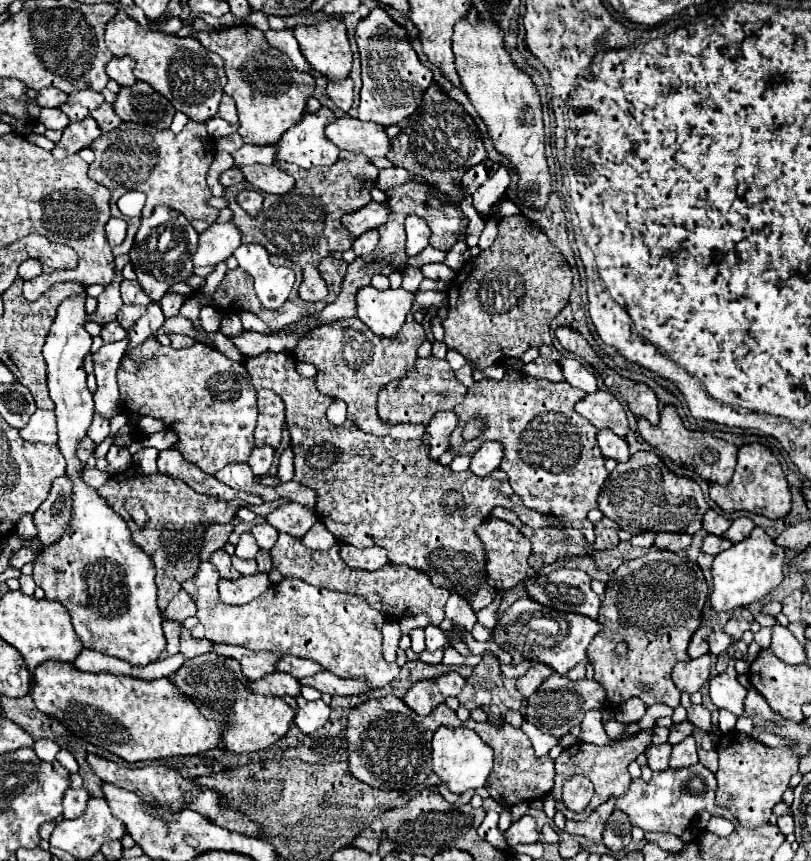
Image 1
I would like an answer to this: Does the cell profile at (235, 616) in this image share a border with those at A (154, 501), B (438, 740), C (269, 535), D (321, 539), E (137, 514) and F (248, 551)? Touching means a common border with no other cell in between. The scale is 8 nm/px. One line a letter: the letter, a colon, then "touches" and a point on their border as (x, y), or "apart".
A: touches (193, 574)
B: apart
C: apart
D: apart
E: apart
F: apart

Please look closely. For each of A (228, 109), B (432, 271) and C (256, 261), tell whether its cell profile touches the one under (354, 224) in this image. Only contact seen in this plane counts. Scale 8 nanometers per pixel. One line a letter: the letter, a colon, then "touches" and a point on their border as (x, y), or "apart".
A: apart
B: apart
C: apart

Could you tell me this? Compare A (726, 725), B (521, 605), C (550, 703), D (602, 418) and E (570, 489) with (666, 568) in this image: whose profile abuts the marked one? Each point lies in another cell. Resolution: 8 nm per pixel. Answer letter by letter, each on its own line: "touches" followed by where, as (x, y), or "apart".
A: apart
B: touches (594, 637)
C: touches (603, 690)
D: apart
E: apart

